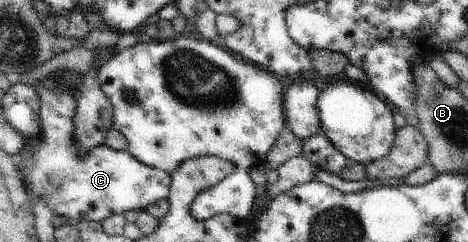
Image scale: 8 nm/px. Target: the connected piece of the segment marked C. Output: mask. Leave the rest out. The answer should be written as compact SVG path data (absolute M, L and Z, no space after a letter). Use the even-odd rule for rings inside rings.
M59 72L52 73L48 77L42 81L38 86L36 86L36 92L40 97L41 107L39 110L39 117L41 120L41 135L40 138L30 146L24 147L23 151L20 153L20 169L22 169L22 178L24 179L24 185L28 185L28 193L32 193L36 199L40 200L44 199L47 205L52 209L52 212L55 215L62 215L62 217L66 217L68 225L76 226L76 223L87 220L92 222L102 222L105 217L109 217L113 214L124 214L125 211L133 211L133 210L146 210L151 204L157 203L158 201L163 201L169 197L169 192L171 189L172 177L170 174L165 173L157 168L152 168L142 163L139 163L137 160L134 160L126 150L112 150L110 147L107 147L105 144L98 145L96 148L89 150L87 153L83 150L80 150L78 146L76 146L76 140L74 138L74 117L76 115L76 107L78 92L76 92L73 88L67 88L64 90L61 87L61 83L65 82L66 78L62 78L59 75Z

